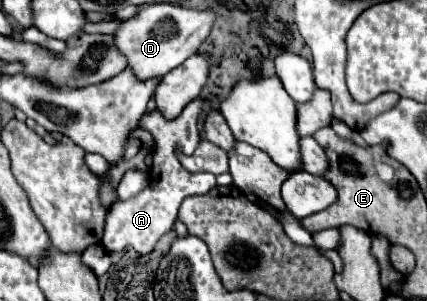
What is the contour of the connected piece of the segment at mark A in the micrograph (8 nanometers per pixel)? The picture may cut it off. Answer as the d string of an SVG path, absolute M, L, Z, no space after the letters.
M194 99L190 101L190 105L186 105L182 115L174 121L166 121L158 111L146 113L142 117L140 127L150 131L156 139L156 149L152 153L154 163L150 169L150 185L144 191L140 191L136 197L124 203L114 203L110 207L106 229L104 229L104 239L102 239L102 245L106 251L122 251L124 247L132 247L140 255L150 253L156 241L172 229L182 199L190 195L204 195L216 187L214 175L194 175L186 171L182 163L178 161L178 151L184 155L192 155L200 141L200 131L196 125L200 111L202 111L202 101Z

